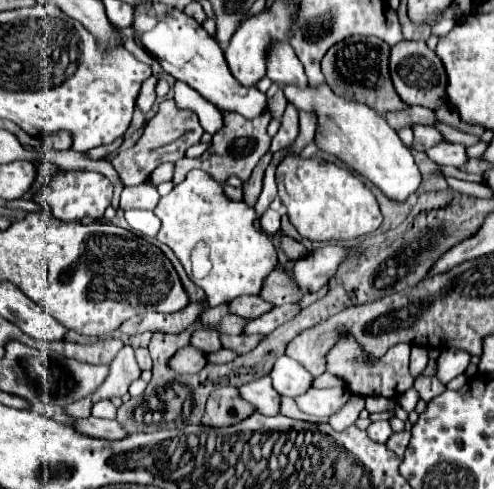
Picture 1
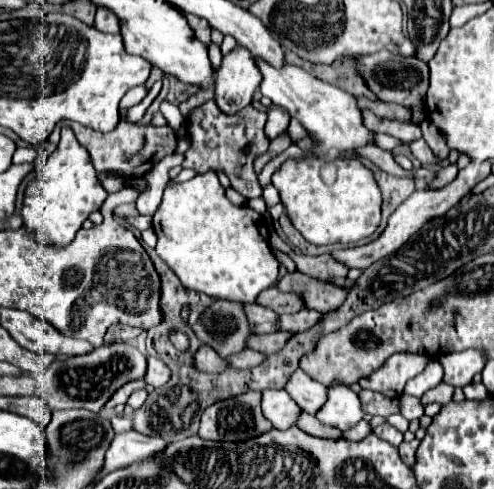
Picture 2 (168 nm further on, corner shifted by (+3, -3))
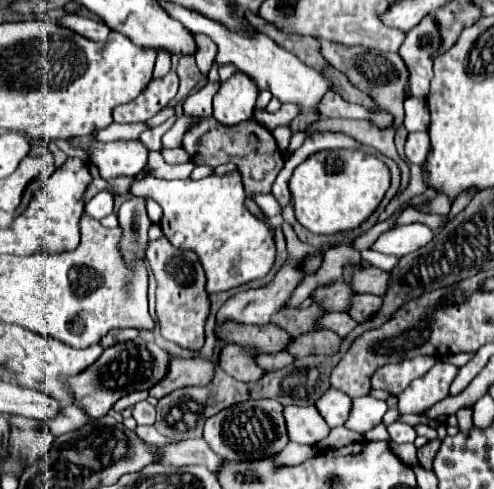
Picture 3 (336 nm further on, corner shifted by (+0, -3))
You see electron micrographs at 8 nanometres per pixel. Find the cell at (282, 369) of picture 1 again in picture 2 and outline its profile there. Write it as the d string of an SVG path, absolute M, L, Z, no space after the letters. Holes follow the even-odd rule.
M297 370L285 390L291 394L291 398L295 398L295 402L309 414L317 414L319 408L327 402L327 386L315 382L313 378L309 378L307 374L303 374L303 370Z

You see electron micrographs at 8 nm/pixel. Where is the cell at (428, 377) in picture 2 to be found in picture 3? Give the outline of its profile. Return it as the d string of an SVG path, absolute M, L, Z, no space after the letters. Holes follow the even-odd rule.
M436 362L424 376L416 378L404 394L398 396L398 410L402 414L420 414L432 404L448 396L450 382L454 380L458 368L446 362Z

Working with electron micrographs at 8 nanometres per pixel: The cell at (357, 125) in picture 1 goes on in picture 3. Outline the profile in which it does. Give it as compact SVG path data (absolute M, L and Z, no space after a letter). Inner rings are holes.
M160 2L160 4L170 16L178 18L192 34L200 32L200 34L206 34L214 40L214 44L218 46L218 56L216 56L218 66L234 64L236 70L248 74L258 84L260 90L272 92L272 96L278 98L282 104L292 102L292 104L300 106L300 110L318 110L318 102L322 100L322 96L332 90L332 82L328 78L324 78L322 74L318 74L316 70L312 70L310 66L300 62L292 52L280 48L266 34L258 34L256 38L248 38L248 36L242 36L242 34L228 30L220 22L214 22L214 20L210 20L198 12L192 12L188 8L182 8L178 4L168 4L168 2Z

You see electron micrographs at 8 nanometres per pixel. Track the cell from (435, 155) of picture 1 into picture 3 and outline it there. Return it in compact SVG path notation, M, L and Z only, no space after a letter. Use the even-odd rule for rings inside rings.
M410 132L406 140L406 156L412 164L424 164L430 156L428 132Z

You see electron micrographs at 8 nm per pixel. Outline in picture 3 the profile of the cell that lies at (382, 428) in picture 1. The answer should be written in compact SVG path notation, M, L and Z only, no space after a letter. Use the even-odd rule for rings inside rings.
M394 422L388 426L388 434L390 434L390 440L396 442L396 444L402 444L402 442L414 442L416 438L416 432L412 426L408 424L402 424L402 422Z

